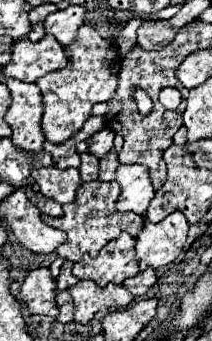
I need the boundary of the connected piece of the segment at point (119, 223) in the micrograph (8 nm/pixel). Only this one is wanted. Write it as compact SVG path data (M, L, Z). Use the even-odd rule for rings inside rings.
M90 181L90 183L82 183L78 189L78 195L72 203L64 205L64 215L62 217L50 217L50 215L42 215L42 221L50 227L62 229L68 239L56 247L56 253L68 261L78 261L84 253L88 253L90 257L98 255L98 251L112 239L116 239L124 227L124 231L128 231L132 237L136 237L144 225L144 217L134 215L134 213L120 213L116 211L116 199L118 199L118 183L116 181Z

